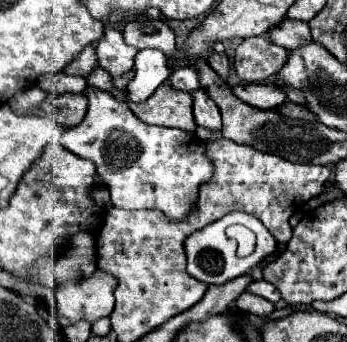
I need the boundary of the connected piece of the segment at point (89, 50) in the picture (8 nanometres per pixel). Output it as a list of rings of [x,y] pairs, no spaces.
[[[86,46],[66,68],[66,74],[74,74],[74,76],[88,76],[94,68],[96,68],[98,60],[96,60],[96,50],[92,46]]]

